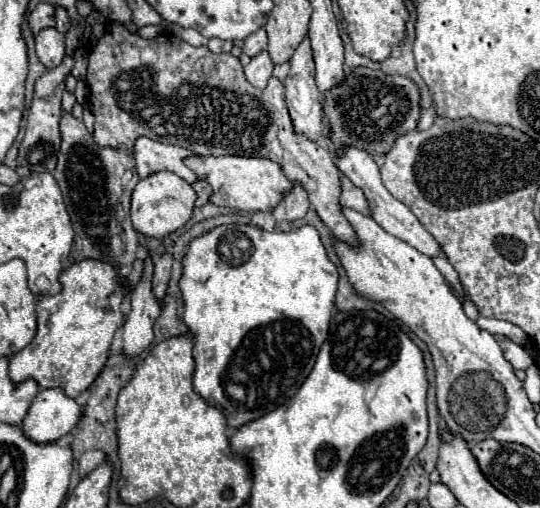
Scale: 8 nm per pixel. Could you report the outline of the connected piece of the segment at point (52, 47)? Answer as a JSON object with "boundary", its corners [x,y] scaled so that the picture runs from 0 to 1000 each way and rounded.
{"boundary":[[[76,57],[65,73],[65,93],[69,93],[69,112],[72,120],[87,132],[98,136],[113,124],[120,108],[120,73],[106,57]]]}

